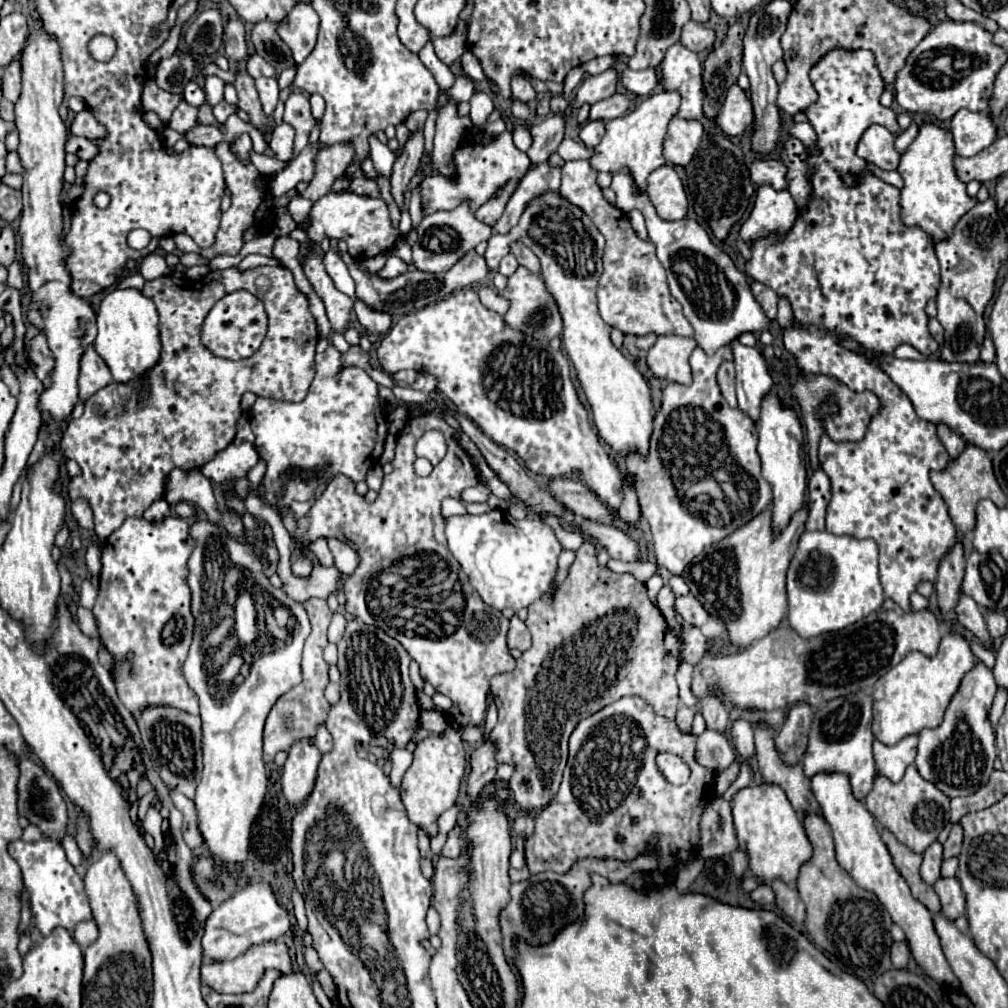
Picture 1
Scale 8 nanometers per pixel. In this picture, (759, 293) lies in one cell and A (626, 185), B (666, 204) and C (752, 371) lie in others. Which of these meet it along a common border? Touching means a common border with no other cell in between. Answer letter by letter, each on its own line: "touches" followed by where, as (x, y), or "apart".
A: touches (759, 304)
B: apart
C: apart

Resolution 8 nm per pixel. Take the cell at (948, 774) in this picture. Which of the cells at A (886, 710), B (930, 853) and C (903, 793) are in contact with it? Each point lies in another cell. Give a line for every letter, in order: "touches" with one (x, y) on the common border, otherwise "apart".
A: touches (949, 702)
B: apart
C: touches (930, 782)

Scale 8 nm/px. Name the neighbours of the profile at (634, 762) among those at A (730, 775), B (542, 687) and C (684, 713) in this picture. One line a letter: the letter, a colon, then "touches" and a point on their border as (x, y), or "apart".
A: touches (715, 785)
B: touches (588, 716)
C: touches (679, 728)

